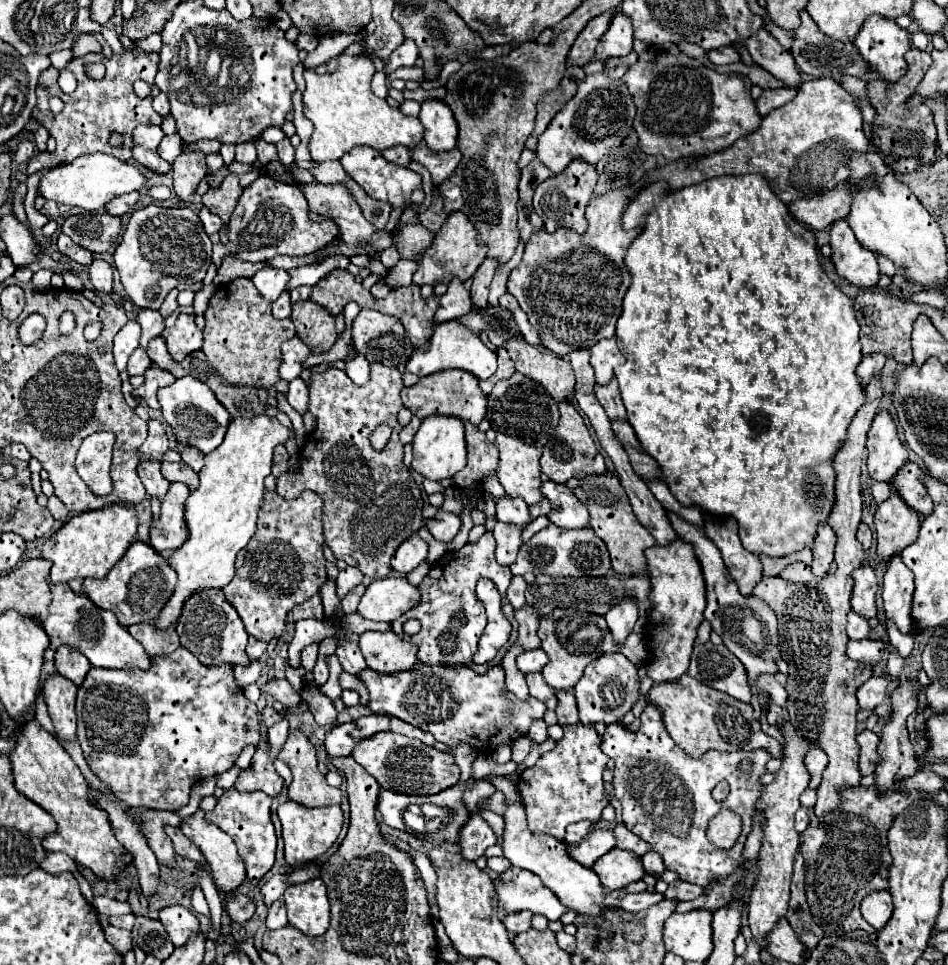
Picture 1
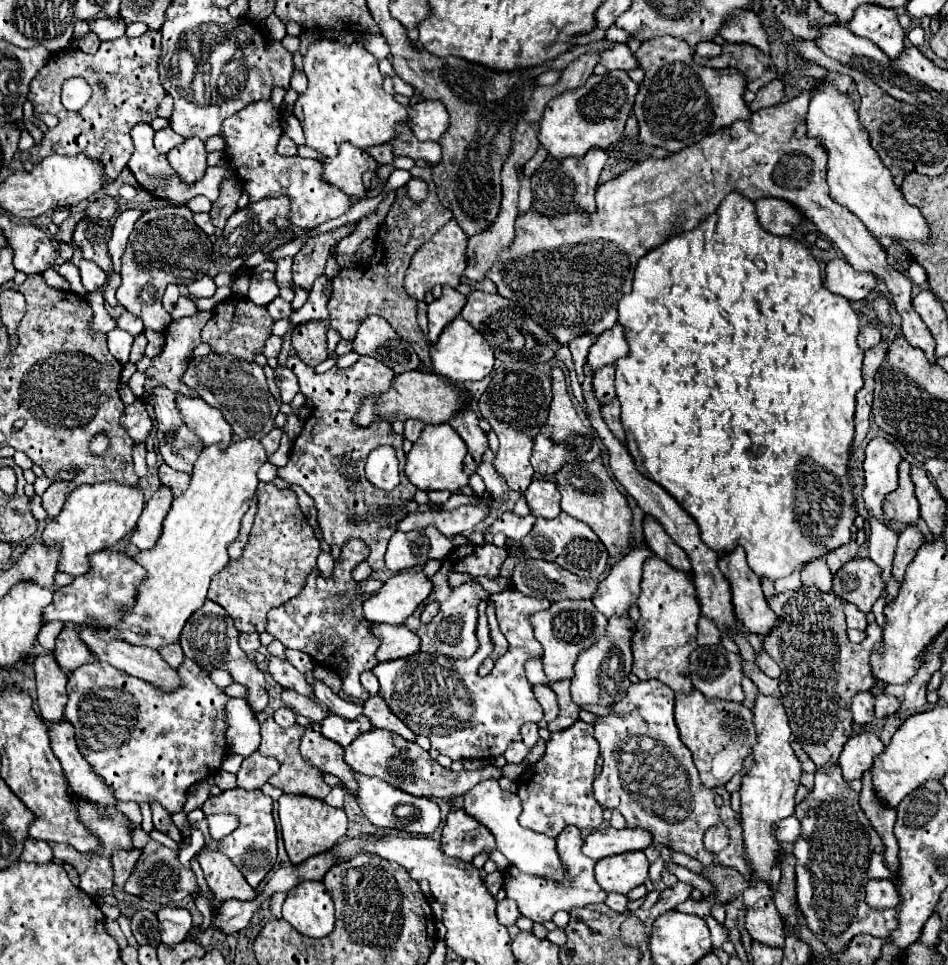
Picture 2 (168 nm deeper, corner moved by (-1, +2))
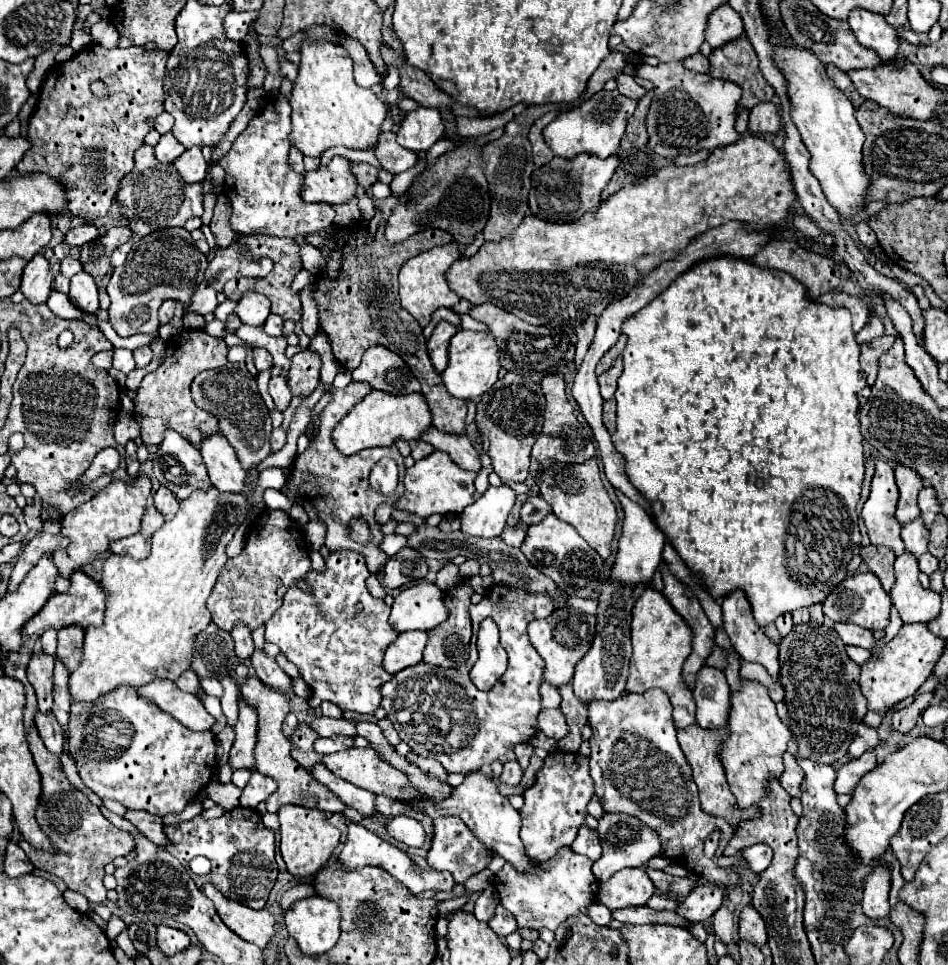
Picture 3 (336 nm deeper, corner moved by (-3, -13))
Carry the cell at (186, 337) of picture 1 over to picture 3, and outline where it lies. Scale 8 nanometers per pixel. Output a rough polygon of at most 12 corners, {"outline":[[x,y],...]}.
{"outline":[[203,329],[167,341],[133,399],[145,445],[173,429],[199,449],[219,433],[193,403],[197,373],[227,363]]}

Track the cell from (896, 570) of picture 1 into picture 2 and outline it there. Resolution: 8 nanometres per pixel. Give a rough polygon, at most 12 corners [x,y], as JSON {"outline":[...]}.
{"outline":[[917,526],[899,534],[893,576],[903,578],[907,564],[923,544]]}

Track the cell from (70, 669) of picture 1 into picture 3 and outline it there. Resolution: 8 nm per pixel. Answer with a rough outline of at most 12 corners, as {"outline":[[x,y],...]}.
{"outline":[[77,625],[57,633],[57,657],[69,671],[81,661],[85,633]]}

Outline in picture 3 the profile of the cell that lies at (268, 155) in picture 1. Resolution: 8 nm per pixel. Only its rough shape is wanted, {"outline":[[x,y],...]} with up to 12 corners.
{"outline":[[265,93],[219,161],[239,235],[333,225],[287,165],[291,107]]}

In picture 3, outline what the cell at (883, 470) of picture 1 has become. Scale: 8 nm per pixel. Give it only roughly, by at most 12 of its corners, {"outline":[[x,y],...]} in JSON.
{"outline":[[877,461],[863,505],[867,535],[895,555],[905,551],[895,517],[897,485],[889,463]]}

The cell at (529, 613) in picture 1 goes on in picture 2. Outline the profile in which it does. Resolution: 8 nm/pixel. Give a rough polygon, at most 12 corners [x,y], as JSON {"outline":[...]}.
{"outline":[[493,594],[508,650],[417,652],[373,668],[379,696],[451,760],[491,760],[543,720],[523,662],[551,602]]}

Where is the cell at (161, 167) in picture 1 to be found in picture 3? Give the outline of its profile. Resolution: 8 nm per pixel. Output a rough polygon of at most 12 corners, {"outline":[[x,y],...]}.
{"outline":[[153,147],[117,191],[135,235],[111,257],[155,229],[181,227],[203,213],[201,183],[185,183]]}

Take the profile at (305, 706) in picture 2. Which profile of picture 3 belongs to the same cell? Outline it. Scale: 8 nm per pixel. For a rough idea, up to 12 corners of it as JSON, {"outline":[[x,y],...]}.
{"outline":[[319,717],[311,727],[319,737],[357,735],[357,723]]}

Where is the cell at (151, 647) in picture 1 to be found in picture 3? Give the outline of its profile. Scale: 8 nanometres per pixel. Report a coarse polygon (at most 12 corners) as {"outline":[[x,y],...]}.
{"outline":[[185,671],[175,685],[185,693],[199,693],[199,679]]}

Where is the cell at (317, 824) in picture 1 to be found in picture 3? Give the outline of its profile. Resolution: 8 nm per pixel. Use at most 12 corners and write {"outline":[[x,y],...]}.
{"outline":[[283,805],[279,849],[295,877],[315,875],[341,831],[319,809]]}

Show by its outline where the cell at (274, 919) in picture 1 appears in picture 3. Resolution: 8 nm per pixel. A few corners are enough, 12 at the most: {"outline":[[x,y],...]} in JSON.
{"outline":[[311,883],[295,885],[283,895],[281,909],[287,911],[297,899],[315,893]]}

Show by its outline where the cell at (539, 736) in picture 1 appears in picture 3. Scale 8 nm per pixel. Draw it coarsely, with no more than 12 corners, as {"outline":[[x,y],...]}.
{"outline":[[529,743],[513,747],[521,769],[527,769],[533,747]]}

